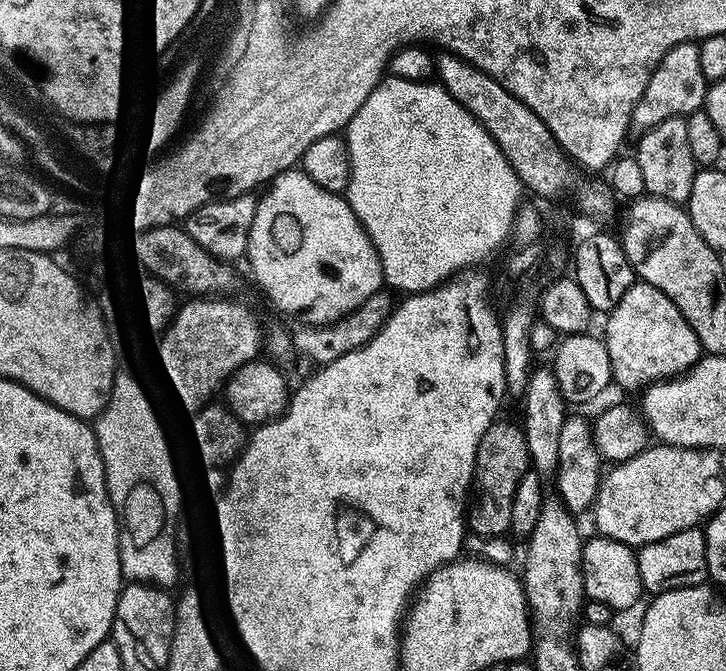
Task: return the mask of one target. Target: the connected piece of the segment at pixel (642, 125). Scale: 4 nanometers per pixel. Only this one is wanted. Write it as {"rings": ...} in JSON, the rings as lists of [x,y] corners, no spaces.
{"rings":[[[689,42],[675,44],[660,59],[660,65],[650,74],[650,82],[646,82],[646,90],[642,98],[638,98],[638,106],[634,106],[631,131],[636,134],[649,132],[658,122],[666,122],[666,118],[683,116],[699,112],[704,107],[704,96],[708,92],[708,80],[702,74],[702,62],[698,59],[699,43]]]}

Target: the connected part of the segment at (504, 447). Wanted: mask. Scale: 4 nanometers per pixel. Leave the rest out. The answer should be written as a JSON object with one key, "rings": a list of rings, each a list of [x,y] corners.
{"rings":[[[497,422],[486,430],[486,434],[480,443],[480,449],[476,455],[476,474],[474,477],[475,487],[480,487],[480,492],[484,495],[484,500],[492,508],[484,508],[476,516],[476,521],[471,521],[470,528],[478,536],[504,536],[512,527],[512,503],[514,496],[520,485],[520,480],[530,471],[532,463],[531,454],[528,453],[528,442],[524,437],[524,429],[519,423],[503,424]]]}

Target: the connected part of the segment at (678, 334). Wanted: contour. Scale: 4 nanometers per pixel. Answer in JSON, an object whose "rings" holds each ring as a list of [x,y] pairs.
{"rings":[[[643,282],[632,284],[630,290],[626,290],[626,294],[622,294],[622,302],[618,302],[618,306],[614,306],[611,312],[607,313],[605,320],[608,321],[604,324],[602,339],[610,354],[610,366],[615,387],[639,393],[651,385],[660,383],[661,380],[671,380],[687,372],[701,358],[700,343],[694,330],[690,330],[686,318],[682,318],[682,310],[678,310],[678,306],[674,306],[674,302],[670,302],[670,298],[666,298],[666,294],[662,294],[662,290],[649,284]]]}

